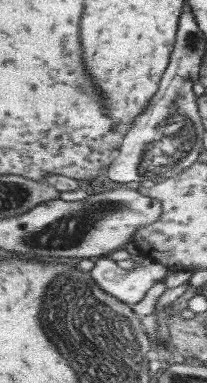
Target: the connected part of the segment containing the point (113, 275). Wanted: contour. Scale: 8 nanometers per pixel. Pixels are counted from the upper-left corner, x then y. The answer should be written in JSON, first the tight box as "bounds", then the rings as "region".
{"bounds":[89,256,173,306],"region":[[[105,256],[96,260],[89,273],[107,294],[134,306],[146,296],[156,281],[164,281],[166,270],[173,269],[152,259],[144,259],[133,270],[124,270],[110,256]]]}

